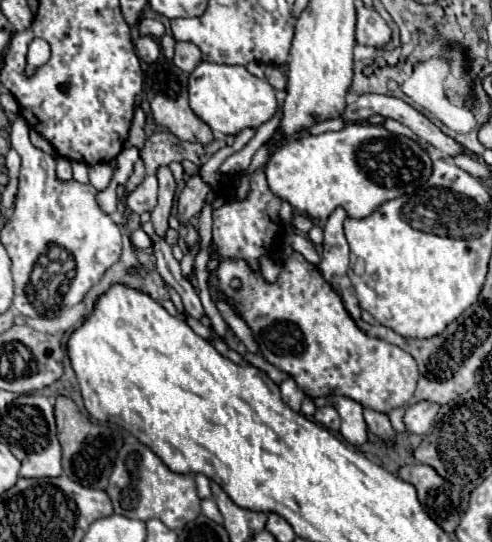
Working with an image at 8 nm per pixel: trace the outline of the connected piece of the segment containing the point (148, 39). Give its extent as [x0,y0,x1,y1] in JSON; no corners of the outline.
[135,36,161,62]

